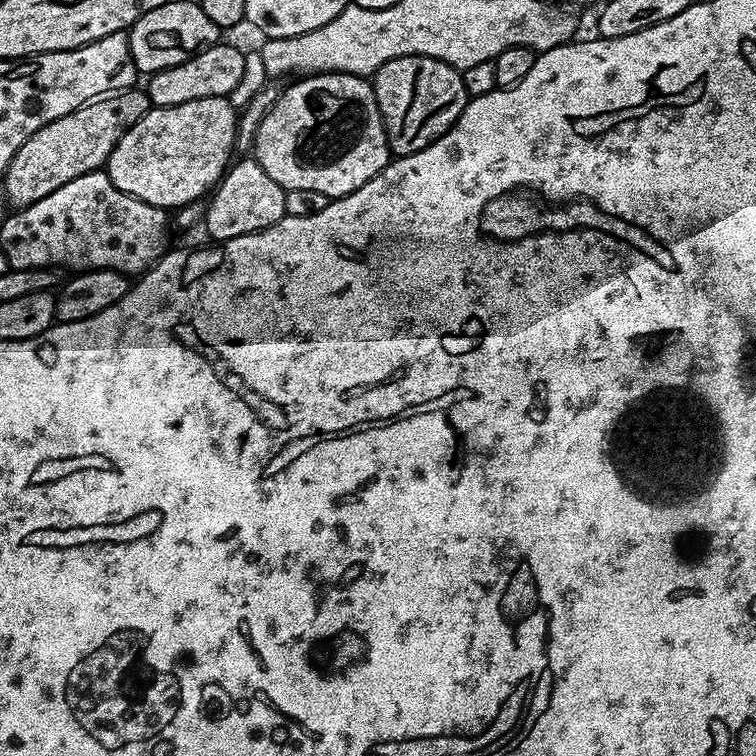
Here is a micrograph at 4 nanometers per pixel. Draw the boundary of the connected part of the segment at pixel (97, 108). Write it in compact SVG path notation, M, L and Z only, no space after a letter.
M133 86L125 91L93 100L90 104L83 104L78 110L74 110L62 118L54 118L54 122L42 126L42 130L30 134L30 138L26 138L26 142L22 142L18 154L14 154L7 172L2 176L4 192L8 195L9 202L13 204L11 207L19 210L30 206L34 202L38 202L38 198L46 198L46 194L54 194L54 190L58 190L58 186L66 186L66 182L70 182L74 178L82 178L82 174L90 174L103 169L107 165L108 155L114 150L114 146L120 141L122 134L126 130L130 130L130 126L134 126L148 112L150 101L147 91L140 89L139 92L138 89L139 87Z

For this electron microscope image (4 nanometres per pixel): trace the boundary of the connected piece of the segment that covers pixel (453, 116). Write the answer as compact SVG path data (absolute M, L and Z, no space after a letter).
M399 56L386 62L371 77L372 92L388 135L388 151L393 157L409 156L434 142L462 114L470 99L461 69L429 56Z

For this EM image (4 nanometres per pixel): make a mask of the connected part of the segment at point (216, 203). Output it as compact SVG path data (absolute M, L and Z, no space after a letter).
M254 158L238 160L220 177L219 184L216 185L206 204L202 228L205 228L216 242L261 232L274 226L285 216L286 189L278 182L274 182L274 178L270 178L270 174L266 174L266 170L262 170L262 166Z

